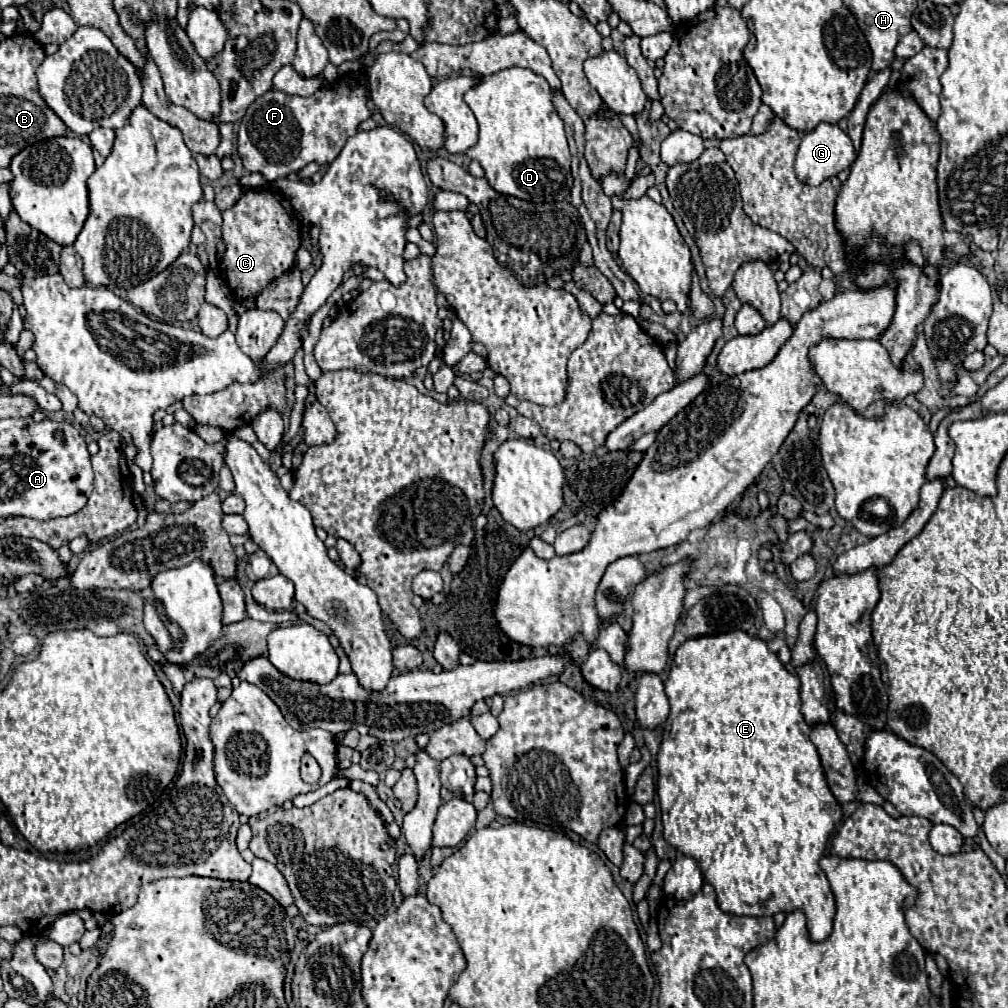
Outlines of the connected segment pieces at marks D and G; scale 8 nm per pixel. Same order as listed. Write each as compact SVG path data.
M525 67L481 75L465 93L465 103L479 123L479 141L467 151L467 157L483 165L485 177L495 191L533 203L563 201L569 197L573 185L569 169L571 153L551 95L545 77Z
M819 123L819 127L815 127L813 131L803 133L797 159L795 159L795 173L797 173L797 179L807 185L821 185L825 179L847 169L853 161L855 161L855 147L849 135L843 133L833 123Z

